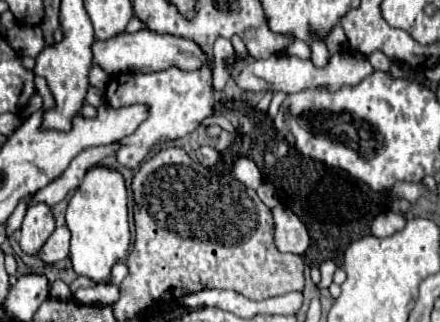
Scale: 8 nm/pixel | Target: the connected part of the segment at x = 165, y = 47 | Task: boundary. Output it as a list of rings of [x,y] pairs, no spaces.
[[[141,29],[137,33],[117,35],[115,39],[95,41],[93,63],[97,63],[107,73],[125,73],[125,69],[131,73],[153,73],[153,71],[163,71],[167,67],[179,67],[183,71],[195,71],[199,67],[209,65],[211,61],[209,61],[209,55],[191,39]]]

